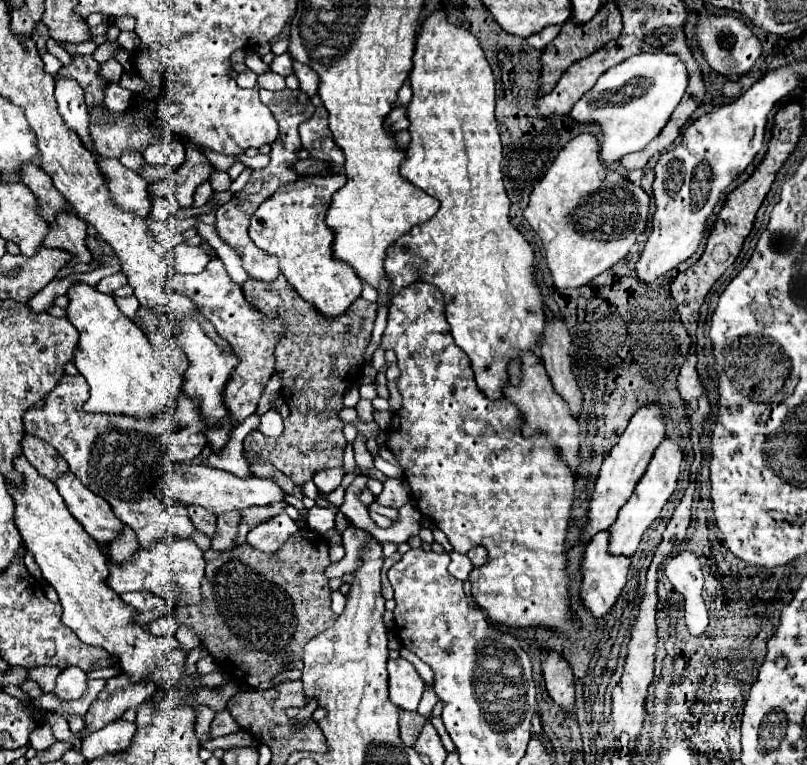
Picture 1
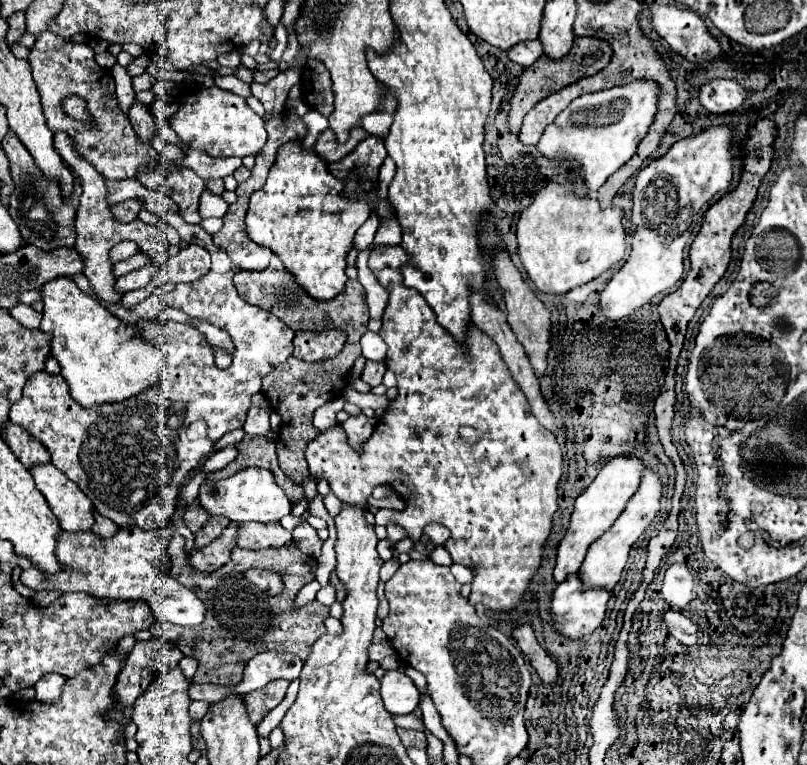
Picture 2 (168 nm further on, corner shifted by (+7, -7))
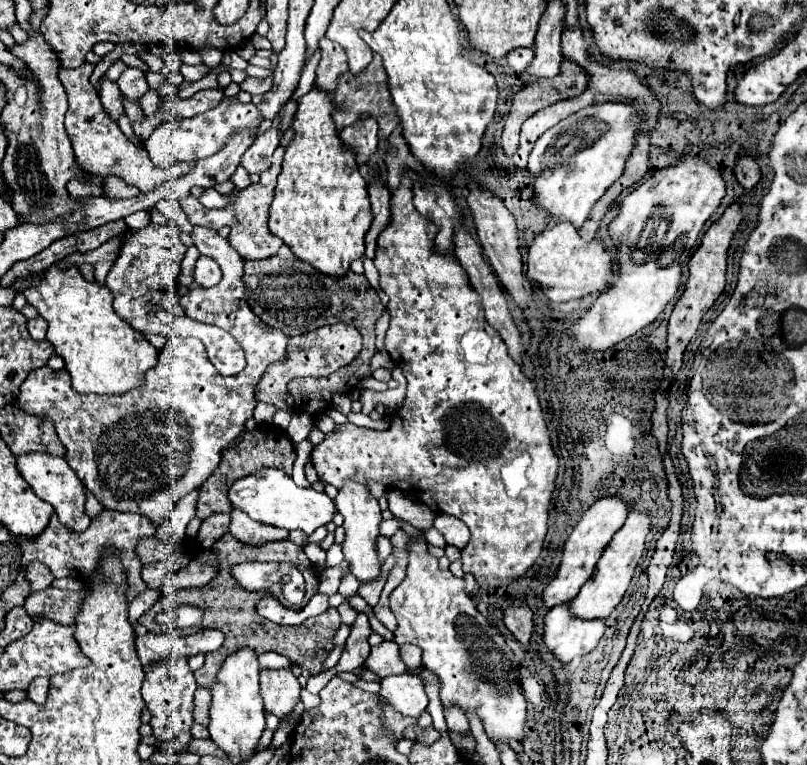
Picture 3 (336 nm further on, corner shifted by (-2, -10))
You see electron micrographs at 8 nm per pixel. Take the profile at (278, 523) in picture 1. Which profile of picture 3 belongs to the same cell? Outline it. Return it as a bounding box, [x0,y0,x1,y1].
[230,509,288,547]

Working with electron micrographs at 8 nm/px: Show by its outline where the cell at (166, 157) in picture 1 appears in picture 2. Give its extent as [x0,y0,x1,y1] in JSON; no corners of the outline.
[127,98,157,144]

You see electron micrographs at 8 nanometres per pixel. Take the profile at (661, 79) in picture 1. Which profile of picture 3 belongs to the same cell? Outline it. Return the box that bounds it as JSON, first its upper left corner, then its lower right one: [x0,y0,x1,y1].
[528,101,638,227]

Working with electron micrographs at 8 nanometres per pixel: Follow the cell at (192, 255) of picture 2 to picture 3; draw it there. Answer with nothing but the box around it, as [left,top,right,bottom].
[192,255,222,287]

